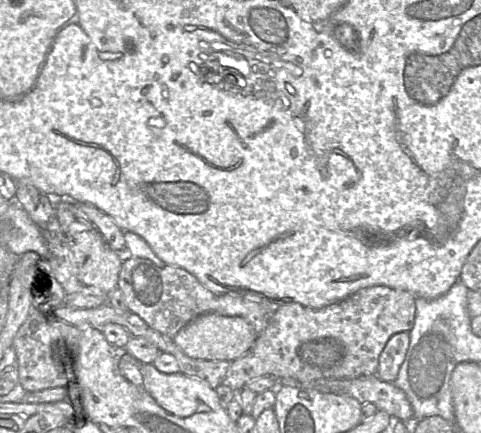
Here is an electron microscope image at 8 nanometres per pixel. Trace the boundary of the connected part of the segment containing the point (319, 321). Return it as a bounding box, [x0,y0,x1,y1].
[222,285,415,393]

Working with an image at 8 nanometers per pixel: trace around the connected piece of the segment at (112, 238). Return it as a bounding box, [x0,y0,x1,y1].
[76,203,126,254]

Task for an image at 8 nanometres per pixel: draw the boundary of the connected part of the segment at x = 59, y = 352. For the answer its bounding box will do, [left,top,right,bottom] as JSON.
[12,311,80,392]

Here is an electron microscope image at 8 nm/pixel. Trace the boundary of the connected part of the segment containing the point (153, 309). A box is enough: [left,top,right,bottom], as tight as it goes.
[117,255,218,339]

